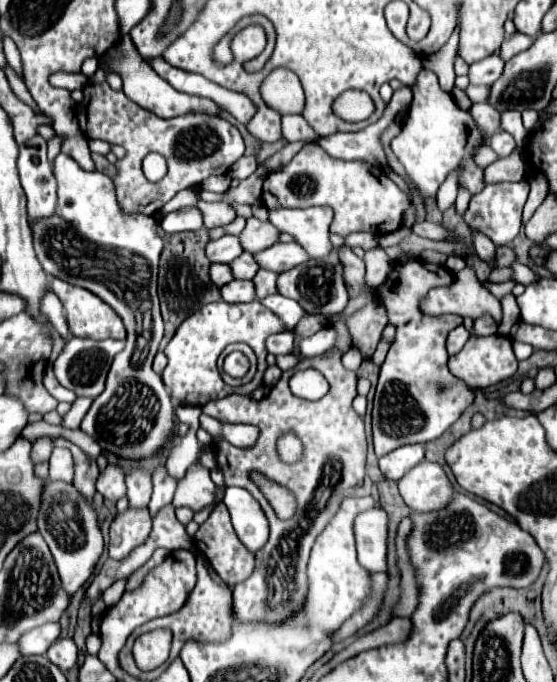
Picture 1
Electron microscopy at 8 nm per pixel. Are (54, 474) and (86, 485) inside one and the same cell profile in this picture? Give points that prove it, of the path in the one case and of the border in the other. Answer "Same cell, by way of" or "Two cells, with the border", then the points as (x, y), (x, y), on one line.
Two cells, with the border (55, 448), (65, 447), (67, 450), (71, 451), (74, 460), (74, 482), (72, 483)

